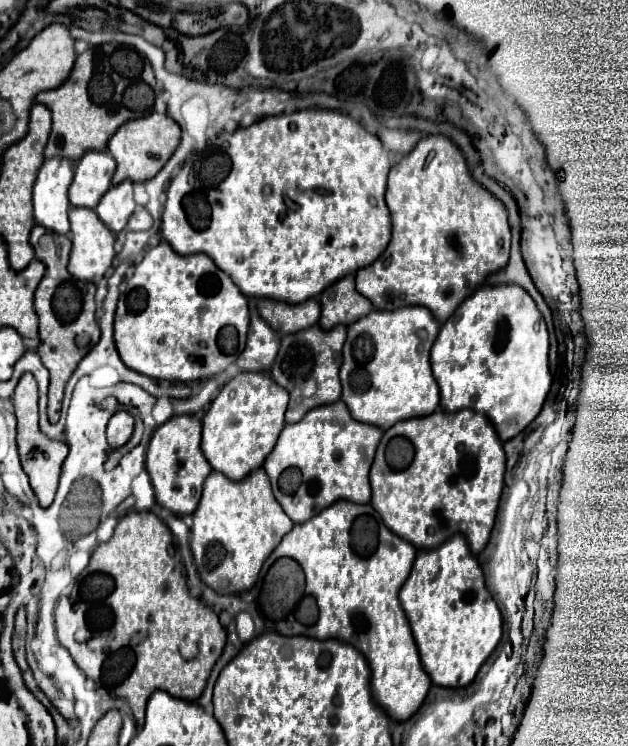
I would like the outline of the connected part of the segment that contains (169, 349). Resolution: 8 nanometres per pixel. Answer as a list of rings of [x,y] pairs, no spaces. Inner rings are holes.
[[[162,241],[158,247],[146,251],[132,279],[126,281],[126,291],[118,299],[114,317],[114,341],[128,369],[160,381],[190,383],[204,381],[238,359],[238,353],[224,355],[218,351],[216,337],[222,327],[236,327],[240,339],[238,351],[242,351],[248,323],[250,315],[244,293],[208,255],[178,255]]]

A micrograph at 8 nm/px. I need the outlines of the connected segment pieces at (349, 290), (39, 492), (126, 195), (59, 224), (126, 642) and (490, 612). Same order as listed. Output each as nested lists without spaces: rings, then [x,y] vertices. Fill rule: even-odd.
[[[344,277],[336,285],[328,287],[320,295],[320,305],[320,327],[324,331],[330,331],[336,325],[352,325],[352,321],[356,323],[356,319],[372,311],[372,303],[356,291],[354,277]]]
[[[22,375],[22,379],[16,385],[14,391],[14,415],[18,419],[18,437],[16,437],[16,445],[18,445],[18,453],[20,453],[20,463],[24,473],[30,479],[30,487],[38,497],[40,507],[50,507],[58,489],[58,479],[60,479],[60,471],[62,471],[62,463],[68,455],[68,445],[60,443],[60,441],[52,441],[48,439],[40,429],[38,429],[38,385],[34,381],[32,375]]]
[[[124,181],[116,187],[112,187],[98,203],[96,213],[98,217],[110,227],[112,233],[120,233],[126,229],[126,223],[130,215],[134,213],[136,203],[134,203],[134,189],[130,181]]]
[[[46,159],[34,185],[34,219],[58,235],[70,233],[68,187],[72,183],[72,171],[68,159]]]
[[[130,511],[124,515],[118,521],[112,539],[96,547],[88,567],[80,573],[76,587],[70,591],[70,597],[66,595],[58,601],[56,633],[60,645],[70,651],[74,663],[86,673],[86,677],[102,685],[112,697],[128,701],[138,727],[144,725],[146,701],[156,689],[178,699],[196,701],[226,645],[226,631],[220,625],[218,615],[188,591],[184,565],[174,551],[170,529],[150,511]],[[188,639],[198,645],[194,659],[187,659],[182,654]]]
[[[454,535],[436,549],[418,551],[410,577],[400,591],[424,671],[434,685],[468,687],[502,637],[502,615],[484,585],[484,573],[468,541]]]

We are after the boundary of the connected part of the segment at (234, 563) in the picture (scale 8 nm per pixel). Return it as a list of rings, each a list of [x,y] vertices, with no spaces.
[[[262,469],[250,473],[244,481],[230,481],[212,471],[204,483],[204,493],[192,519],[190,547],[196,569],[200,579],[220,595],[240,595],[250,591],[258,581],[264,561],[294,527],[274,499],[268,475]]]

